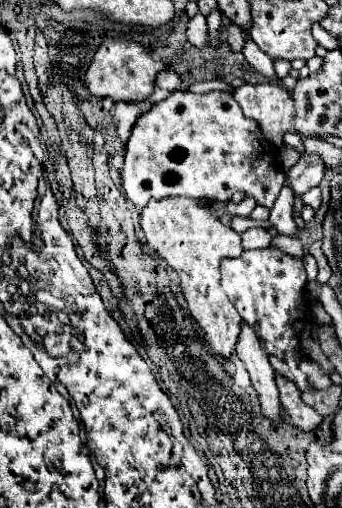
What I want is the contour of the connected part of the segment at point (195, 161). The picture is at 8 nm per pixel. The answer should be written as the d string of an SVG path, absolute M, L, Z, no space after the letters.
M171 91L163 101L153 103L149 111L139 115L137 123L131 129L131 137L125 145L125 161L121 171L123 191L137 207L145 207L149 199L163 199L177 195L191 199L223 201L231 199L235 191L243 191L247 197L253 197L259 205L271 207L285 179L283 169L277 157L271 155L271 151L273 145L265 139L257 121L241 113L241 105L235 101L231 93Z

